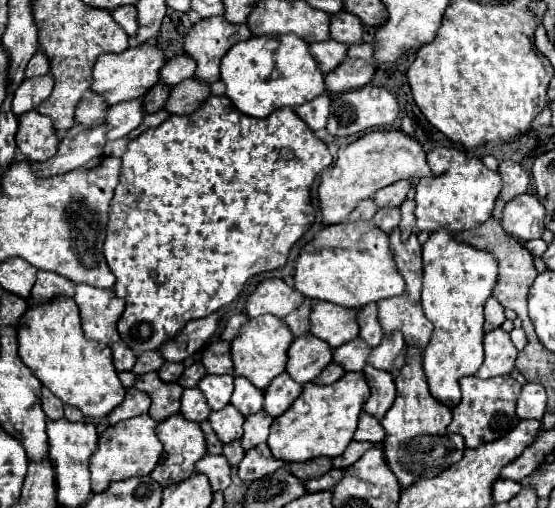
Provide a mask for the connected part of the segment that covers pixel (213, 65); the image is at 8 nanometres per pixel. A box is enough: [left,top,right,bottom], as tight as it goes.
[184,17,252,83]

